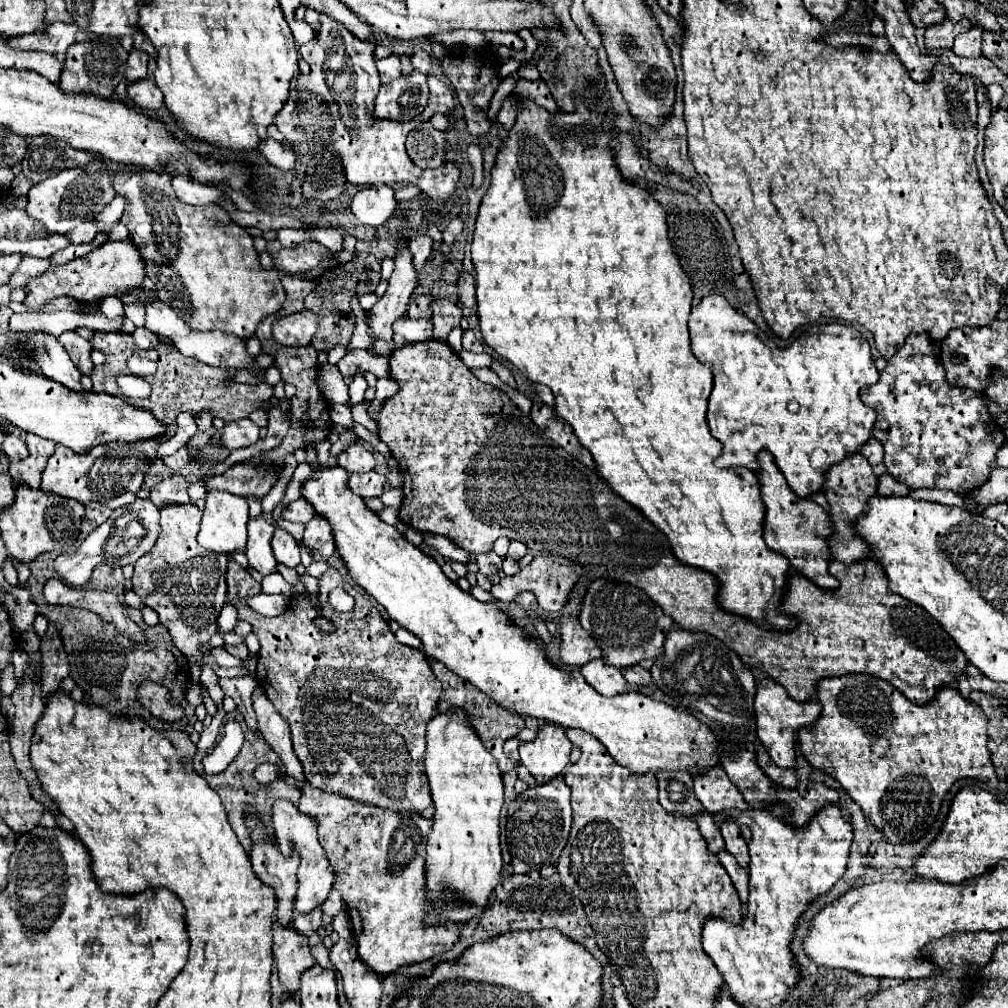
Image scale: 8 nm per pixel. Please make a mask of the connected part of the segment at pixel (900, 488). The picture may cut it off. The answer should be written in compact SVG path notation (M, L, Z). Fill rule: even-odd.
M883 473L879 475L879 481L877 481L877 493L879 495L907 495L909 493L909 487L903 485L901 481L897 481L895 477L891 477L889 473Z

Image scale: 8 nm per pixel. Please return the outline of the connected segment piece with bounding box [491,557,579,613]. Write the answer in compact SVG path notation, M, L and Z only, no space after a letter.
M535 557L525 569L521 569L517 575L511 575L511 577L503 577L499 583L495 583L491 587L491 595L495 599L501 599L501 601L511 601L515 599L519 593L523 591L531 591L535 593L539 605L543 611L561 611L561 607L565 605L567 597L569 597L569 591L573 587L573 583L579 579L577 571L573 569L571 571L571 561L567 559L561 559L561 557Z

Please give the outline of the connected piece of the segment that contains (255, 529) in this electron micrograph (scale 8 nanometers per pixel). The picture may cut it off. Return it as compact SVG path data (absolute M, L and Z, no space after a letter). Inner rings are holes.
M261 513L261 515L249 519L247 529L249 529L249 539L247 539L245 553L247 553L249 565L255 571L259 571L261 575L277 571L275 569L277 561L275 561L273 551L271 551L271 537L273 537L275 527Z

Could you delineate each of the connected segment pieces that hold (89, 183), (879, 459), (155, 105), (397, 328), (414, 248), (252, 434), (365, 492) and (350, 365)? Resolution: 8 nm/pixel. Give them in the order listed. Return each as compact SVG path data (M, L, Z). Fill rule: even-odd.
M95 159L87 167L79 165L73 169L61 169L29 189L27 213L39 219L51 233L67 233L75 229L79 223L93 219L97 213L103 211L105 205L111 203L111 199L117 195L113 189L113 177L115 173L103 159Z
M871 437L871 441L867 441L865 447L861 447L861 453L865 455L865 459L869 461L869 465L873 467L875 473L887 471L883 465L883 447L879 445L879 441L875 437Z
M149 77L139 79L135 83L129 83L127 97L145 109L159 109L163 105L163 93L155 85L155 81Z
M407 316L399 318L392 325L395 334L403 335L406 342L413 343L431 339L431 331L433 331L432 322L427 319L411 319Z
M421 233L421 235L415 235L415 241L411 241L409 247L411 247L411 253L413 253L415 267L422 269L433 253L433 239L429 235Z
M241 419L227 423L221 435L221 447L227 451L249 447L259 439L259 427L251 419Z
M377 471L349 473L349 489L359 497L379 497L383 493L385 475Z
M351 349L339 363L337 363L341 375L355 375L357 371L369 371L369 373L375 373L377 371L377 363L375 359L371 357L371 353L367 351L361 351L361 349Z

